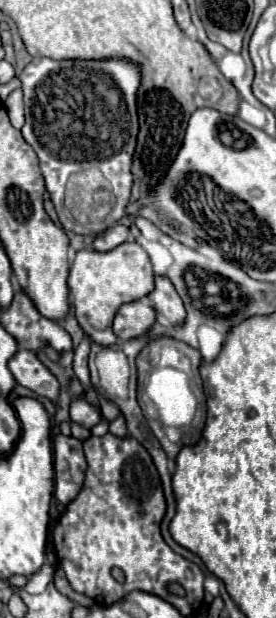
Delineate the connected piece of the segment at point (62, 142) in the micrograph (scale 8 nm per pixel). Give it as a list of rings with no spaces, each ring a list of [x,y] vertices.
[[[35,58],[21,72],[21,88],[25,94],[25,126],[23,138],[37,152],[41,172],[45,178],[45,188],[65,188],[71,174],[79,172],[87,162],[87,168],[99,168],[113,186],[115,206],[107,216],[107,228],[117,222],[125,214],[125,206],[131,194],[131,154],[135,150],[135,134],[139,130],[137,124],[137,108],[135,94],[139,88],[139,66],[127,60],[51,60],[51,58]]]

